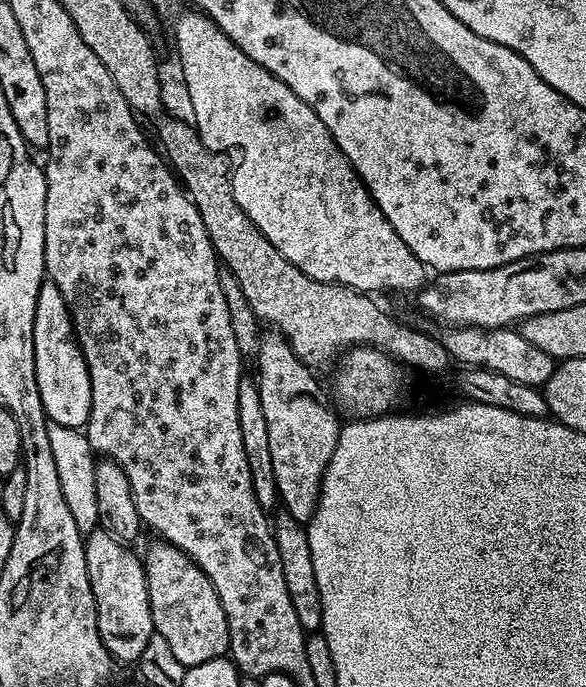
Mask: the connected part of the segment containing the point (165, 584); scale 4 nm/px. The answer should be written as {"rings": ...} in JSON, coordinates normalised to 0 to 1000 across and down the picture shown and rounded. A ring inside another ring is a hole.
{"rings":[[[265,789],[253,798],[253,805],[244,805],[246,834],[249,836],[249,847],[253,849],[253,863],[256,865],[256,888],[259,889],[259,911],[265,920],[276,923],[276,929],[283,929],[283,936],[290,940],[292,949],[304,956],[304,964],[311,964],[316,974],[338,969],[340,965],[358,964],[360,959],[381,956],[389,949],[389,907],[386,905],[386,894],[379,888],[379,876],[372,870],[372,865],[365,859],[365,853],[358,847],[358,841],[352,841],[352,836],[345,836],[331,817],[317,806],[311,806],[311,801],[304,801],[295,792],[278,789]]]}

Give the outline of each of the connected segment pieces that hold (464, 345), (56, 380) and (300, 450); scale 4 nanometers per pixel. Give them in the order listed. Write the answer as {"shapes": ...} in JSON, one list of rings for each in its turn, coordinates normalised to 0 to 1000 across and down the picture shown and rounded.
{"shapes":[[[[766,476],[761,486],[756,485],[758,508],[766,520],[778,524],[785,533],[828,536],[843,544],[863,544],[863,550],[875,556],[891,556],[898,562],[911,562],[927,566],[942,541],[949,537],[951,525],[939,515],[918,509],[918,504],[898,498],[891,486],[879,476],[863,477],[775,477]]],[[[85,410],[68,415],[61,450],[58,451],[58,533],[61,534],[61,555],[65,574],[72,579],[75,601],[84,613],[99,620],[119,620],[142,624],[150,616],[157,575],[154,574],[154,544],[143,525],[143,511],[130,495],[130,476],[123,472],[123,459],[113,445],[113,434],[106,434],[106,422]]],[[[464,480],[456,486],[459,489],[445,492],[444,508],[437,512],[433,552],[447,579],[447,603],[454,607],[471,719],[481,739],[485,734],[490,751],[524,764],[539,745],[556,678],[563,678],[570,649],[577,649],[584,617],[573,613],[575,601],[563,582],[560,590],[539,555],[541,543],[505,521],[502,509],[476,483]]]]}

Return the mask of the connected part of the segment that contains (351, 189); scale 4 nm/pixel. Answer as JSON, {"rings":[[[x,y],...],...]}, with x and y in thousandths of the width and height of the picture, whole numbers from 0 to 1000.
{"rings":[[[340,15],[326,16],[314,17],[302,26],[297,47],[300,82],[307,86],[307,105],[314,109],[314,128],[321,132],[321,151],[328,156],[329,172],[326,170],[326,173],[331,176],[334,192],[358,220],[370,224],[403,221],[403,240],[398,237],[392,245],[396,275],[399,277],[399,294],[406,294],[406,300],[413,300],[420,317],[427,317],[427,323],[433,323],[433,329],[440,329],[440,335],[447,335],[451,345],[471,360],[474,370],[481,370],[481,376],[488,376],[502,387],[509,387],[509,393],[515,393],[515,399],[522,399],[543,410],[582,413],[630,428],[703,424],[708,426],[712,422],[722,421],[727,413],[724,384],[713,376],[706,376],[700,358],[693,358],[693,352],[686,352],[686,346],[679,346],[672,329],[666,329],[659,311],[652,311],[652,306],[630,282],[626,271],[614,263],[613,253],[601,246],[601,237],[590,230],[590,224],[584,224],[584,218],[570,207],[563,189],[556,189],[549,172],[543,172],[543,166],[536,166],[536,160],[529,160],[529,154],[522,154],[522,148],[515,148],[515,143],[509,143],[502,137],[502,131],[495,131],[495,125],[488,125],[474,114],[468,114],[468,108],[461,108],[447,96],[440,96],[440,90],[427,86],[357,23],[350,23]]]}

